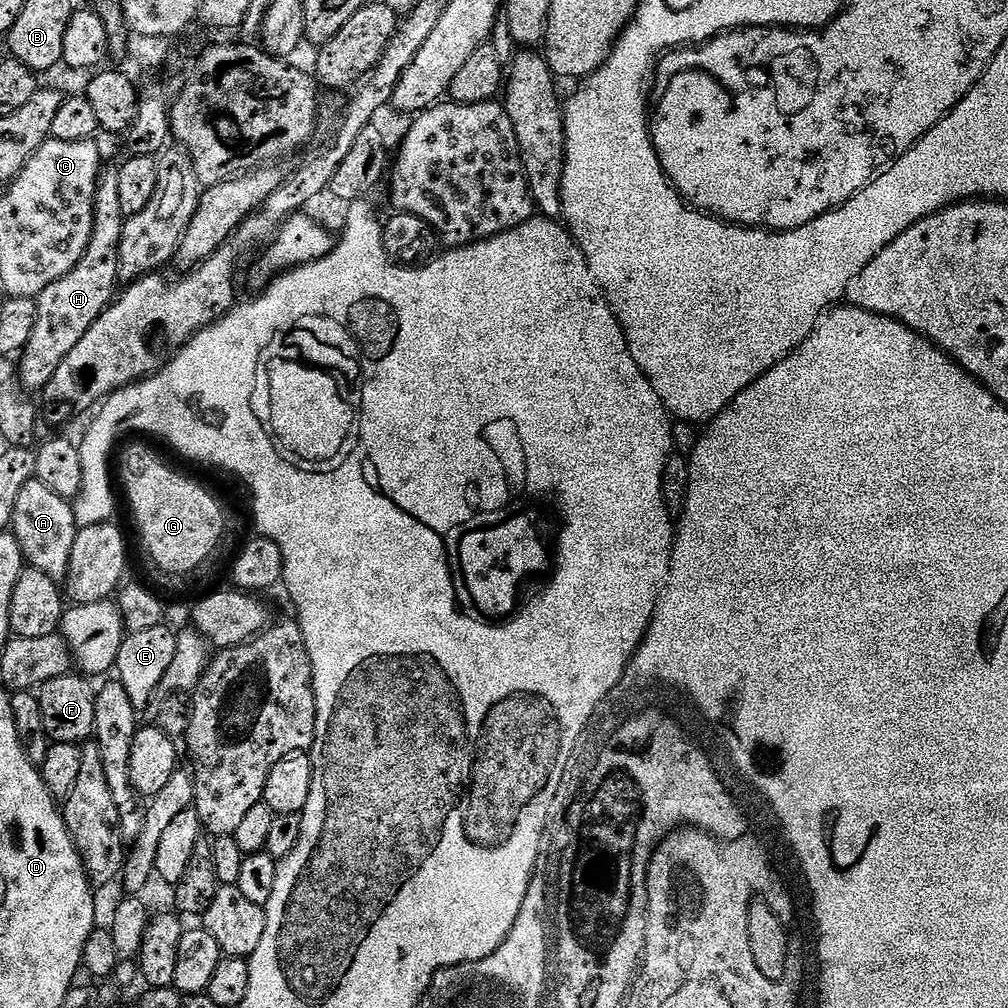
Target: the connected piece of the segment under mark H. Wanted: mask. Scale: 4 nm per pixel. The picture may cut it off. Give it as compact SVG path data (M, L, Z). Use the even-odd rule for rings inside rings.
M96 188L94 194L94 230L90 234L90 244L86 254L82 254L82 258L78 258L78 266L74 266L74 270L70 270L70 274L58 278L58 282L50 282L50 286L46 286L46 290L42 290L42 294L35 297L38 322L34 322L34 334L30 334L30 342L26 342L24 351L18 357L19 383L25 389L44 390L46 388L66 354L70 353L70 350L82 340L86 330L94 325L95 320L106 311L108 305L117 295L118 287L116 288L116 284L121 283L118 274L118 246L122 242L124 221L125 214L118 199L118 188Z

